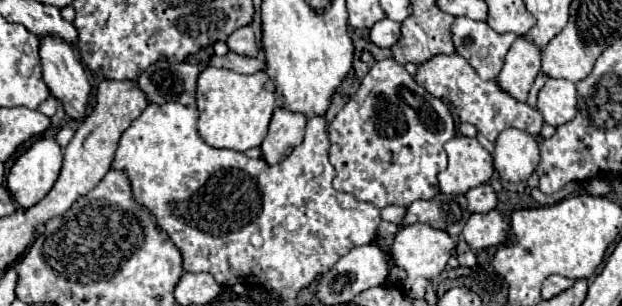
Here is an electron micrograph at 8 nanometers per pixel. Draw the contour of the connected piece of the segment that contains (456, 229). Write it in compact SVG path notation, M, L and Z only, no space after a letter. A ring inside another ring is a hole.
M439 193L429 201L415 201L411 207L407 207L403 225L409 225L409 223L433 225L433 229L445 229L453 239L457 239L469 215L471 213L469 213L465 195Z

